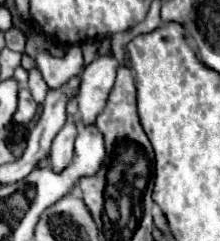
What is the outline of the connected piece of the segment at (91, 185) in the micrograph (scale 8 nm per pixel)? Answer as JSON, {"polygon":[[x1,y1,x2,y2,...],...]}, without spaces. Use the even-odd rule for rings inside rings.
{"polygon":[[101,168,93,176,83,176,79,180,79,188,81,188,81,198,83,198,85,206,89,208,95,224,101,224,101,212,105,208,105,198,103,198,103,190,105,190,105,168]]}

